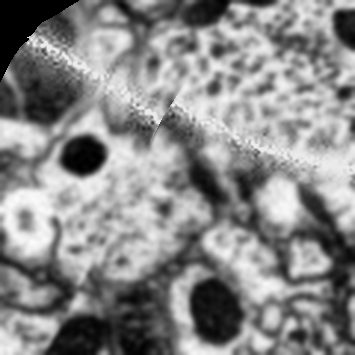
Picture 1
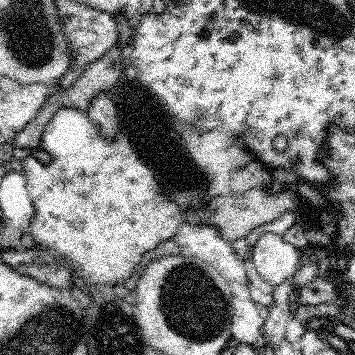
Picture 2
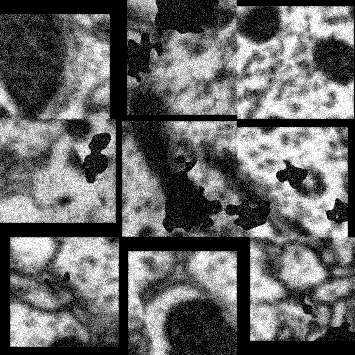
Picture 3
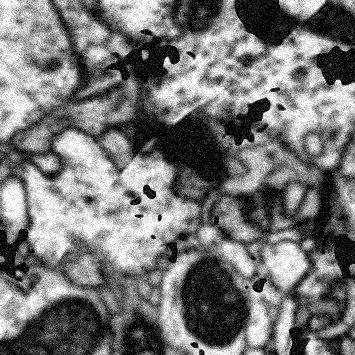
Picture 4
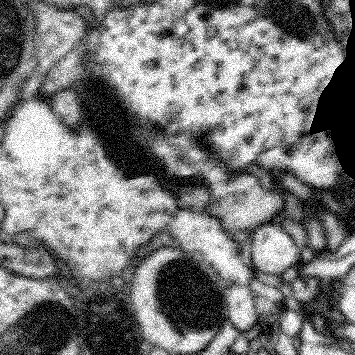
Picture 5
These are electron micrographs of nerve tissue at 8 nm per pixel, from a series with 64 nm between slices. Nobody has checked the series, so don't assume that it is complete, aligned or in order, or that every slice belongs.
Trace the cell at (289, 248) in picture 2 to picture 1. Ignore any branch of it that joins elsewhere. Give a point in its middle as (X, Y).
(305, 257)

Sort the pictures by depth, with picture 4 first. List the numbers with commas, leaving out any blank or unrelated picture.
4, 2, 5, 3, 1

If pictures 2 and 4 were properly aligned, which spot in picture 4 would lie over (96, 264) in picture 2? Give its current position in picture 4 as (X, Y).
(122, 253)

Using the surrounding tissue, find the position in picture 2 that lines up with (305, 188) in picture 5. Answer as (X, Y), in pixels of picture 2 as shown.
(312, 197)

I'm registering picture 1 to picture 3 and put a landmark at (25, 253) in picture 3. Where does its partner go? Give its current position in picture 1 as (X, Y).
(23, 245)

